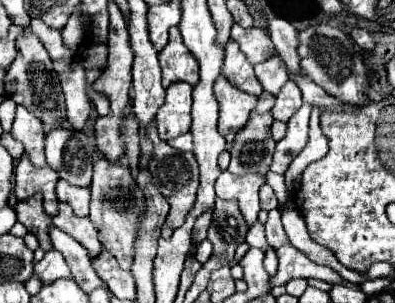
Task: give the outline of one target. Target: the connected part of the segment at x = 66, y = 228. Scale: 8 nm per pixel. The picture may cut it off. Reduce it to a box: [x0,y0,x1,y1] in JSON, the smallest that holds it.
[52,203,102,259]

